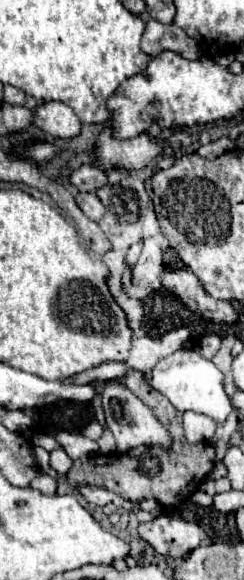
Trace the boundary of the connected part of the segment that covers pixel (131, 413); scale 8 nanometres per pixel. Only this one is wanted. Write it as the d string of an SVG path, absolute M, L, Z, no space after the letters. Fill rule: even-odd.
M108 381L104 391L102 391L102 401L104 401L104 413L106 421L114 433L116 439L116 451L126 453L138 445L160 445L168 447L170 445L170 433L168 429L152 415L152 411L126 387L124 381Z

